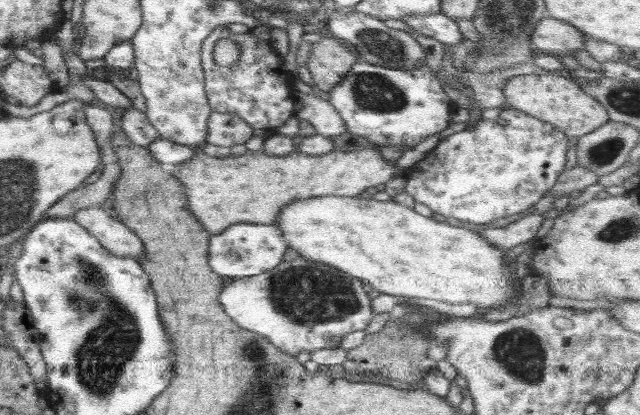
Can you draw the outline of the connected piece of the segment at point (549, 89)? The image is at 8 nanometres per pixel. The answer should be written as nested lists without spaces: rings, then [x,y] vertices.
[[[548,71],[547,74],[513,76],[503,86],[503,95],[505,95],[505,103],[507,102],[509,106],[553,125],[566,133],[568,138],[579,138],[589,134],[609,121],[607,111],[597,99],[585,94],[579,84],[568,75],[560,76],[554,71]]]

